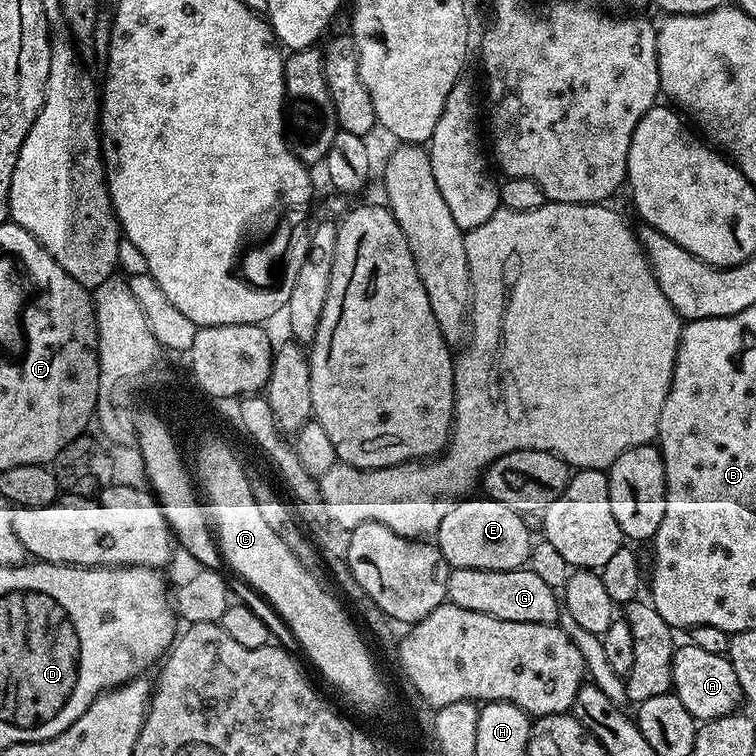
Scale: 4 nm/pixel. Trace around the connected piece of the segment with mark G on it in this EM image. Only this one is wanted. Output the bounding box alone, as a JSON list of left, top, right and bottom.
[446,566,562,624]

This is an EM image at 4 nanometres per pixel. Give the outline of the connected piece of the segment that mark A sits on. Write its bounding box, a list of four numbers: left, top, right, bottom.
[672,642,744,722]

